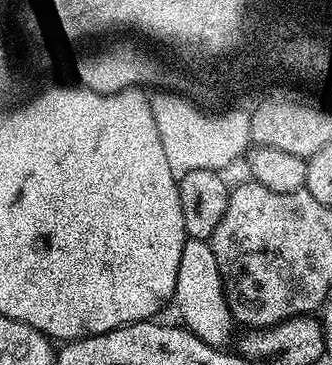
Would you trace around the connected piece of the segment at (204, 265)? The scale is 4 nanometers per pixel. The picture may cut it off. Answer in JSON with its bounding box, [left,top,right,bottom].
[172,237,236,347]

